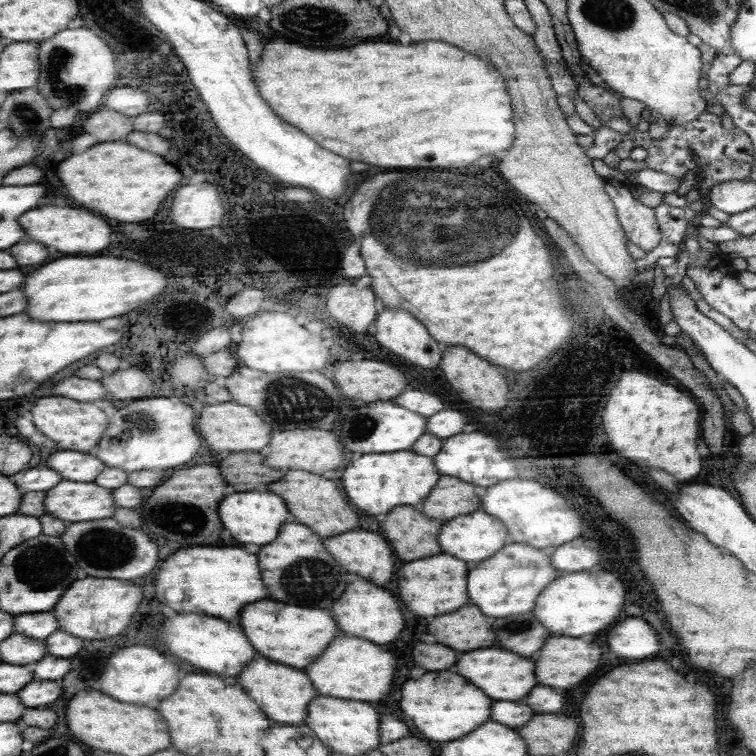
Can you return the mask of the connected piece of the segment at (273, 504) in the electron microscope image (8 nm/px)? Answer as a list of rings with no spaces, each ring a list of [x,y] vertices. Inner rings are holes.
[[[234,492],[224,498],[224,504],[220,504],[220,520],[224,520],[226,536],[234,536],[242,544],[258,544],[264,546],[268,542],[278,539],[280,528],[286,522],[294,522],[292,514],[286,508],[286,502],[276,496],[274,492]]]

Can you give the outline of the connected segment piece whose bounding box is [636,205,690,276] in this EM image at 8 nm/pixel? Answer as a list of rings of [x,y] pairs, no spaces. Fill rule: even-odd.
[[[661,205],[655,208],[655,215],[662,231],[661,241],[650,252],[647,252],[646,257],[636,259],[639,267],[637,276],[662,256],[678,258],[684,250],[684,239],[688,234],[690,221],[687,218],[686,209]]]

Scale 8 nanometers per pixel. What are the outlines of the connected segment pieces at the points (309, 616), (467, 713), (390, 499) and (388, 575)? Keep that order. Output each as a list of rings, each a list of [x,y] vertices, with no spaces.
[[[274,600],[248,604],[248,608],[244,608],[240,616],[240,622],[244,632],[248,632],[248,640],[252,640],[256,648],[260,648],[262,656],[268,656],[270,660],[280,660],[280,664],[292,664],[294,668],[310,666],[330,646],[332,638],[338,638],[342,634],[338,624],[332,622],[330,612],[320,608],[300,608]]]
[[[452,670],[428,672],[418,680],[408,680],[402,684],[400,710],[404,712],[404,722],[428,740],[450,742],[474,732],[484,722],[494,719],[490,706],[490,696],[486,696],[478,686]]]
[[[412,450],[398,451],[390,454],[368,454],[368,456],[360,456],[358,460],[352,460],[342,474],[342,484],[352,504],[376,516],[390,512],[394,506],[422,504],[441,475],[438,468],[434,466],[432,458],[420,456]]]
[[[352,530],[326,538],[324,544],[328,544],[328,552],[336,556],[340,566],[374,584],[386,586],[396,574],[396,556],[392,554],[392,548],[374,532]]]

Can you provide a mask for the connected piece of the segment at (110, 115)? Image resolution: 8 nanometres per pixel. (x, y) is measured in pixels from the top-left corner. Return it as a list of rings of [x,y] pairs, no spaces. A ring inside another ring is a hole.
[[[100,110],[94,112],[84,122],[84,132],[94,134],[100,142],[116,142],[124,140],[130,132],[134,132],[134,124],[130,116],[124,116],[114,110]]]

